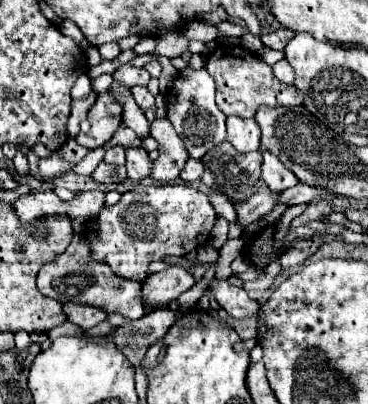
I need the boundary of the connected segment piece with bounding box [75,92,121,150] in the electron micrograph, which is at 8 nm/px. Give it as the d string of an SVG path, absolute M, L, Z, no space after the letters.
M105 92L103 96L97 98L93 108L89 110L89 122L91 122L89 134L77 136L75 138L77 144L93 150L111 140L113 132L117 130L117 126L121 122L121 106L109 96L109 92Z

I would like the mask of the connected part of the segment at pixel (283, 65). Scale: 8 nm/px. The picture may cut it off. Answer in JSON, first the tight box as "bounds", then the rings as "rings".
{"bounds":[273,60,293,84],"rings":[[[279,60],[277,64],[273,64],[273,74],[277,80],[281,80],[283,84],[293,84],[293,68],[287,64],[287,60]]]}

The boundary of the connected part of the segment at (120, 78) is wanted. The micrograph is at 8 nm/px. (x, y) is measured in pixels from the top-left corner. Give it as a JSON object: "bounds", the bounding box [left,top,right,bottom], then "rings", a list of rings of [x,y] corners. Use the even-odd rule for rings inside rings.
{"bounds":[113,64,149,88],"rings":[[[117,64],[117,72],[113,72],[113,80],[117,80],[117,82],[121,82],[123,86],[127,86],[127,88],[133,88],[133,86],[137,86],[137,84],[143,84],[143,86],[147,86],[147,82],[149,82],[149,74],[143,70],[143,68],[137,68],[137,66],[133,66],[133,64]]]}

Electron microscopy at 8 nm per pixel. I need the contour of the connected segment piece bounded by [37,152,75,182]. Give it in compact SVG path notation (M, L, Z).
M49 152L47 158L39 158L39 176L41 176L41 182L51 182L55 176L59 174L65 174L67 171L72 171L74 164L70 164L65 158L59 156L59 152Z

